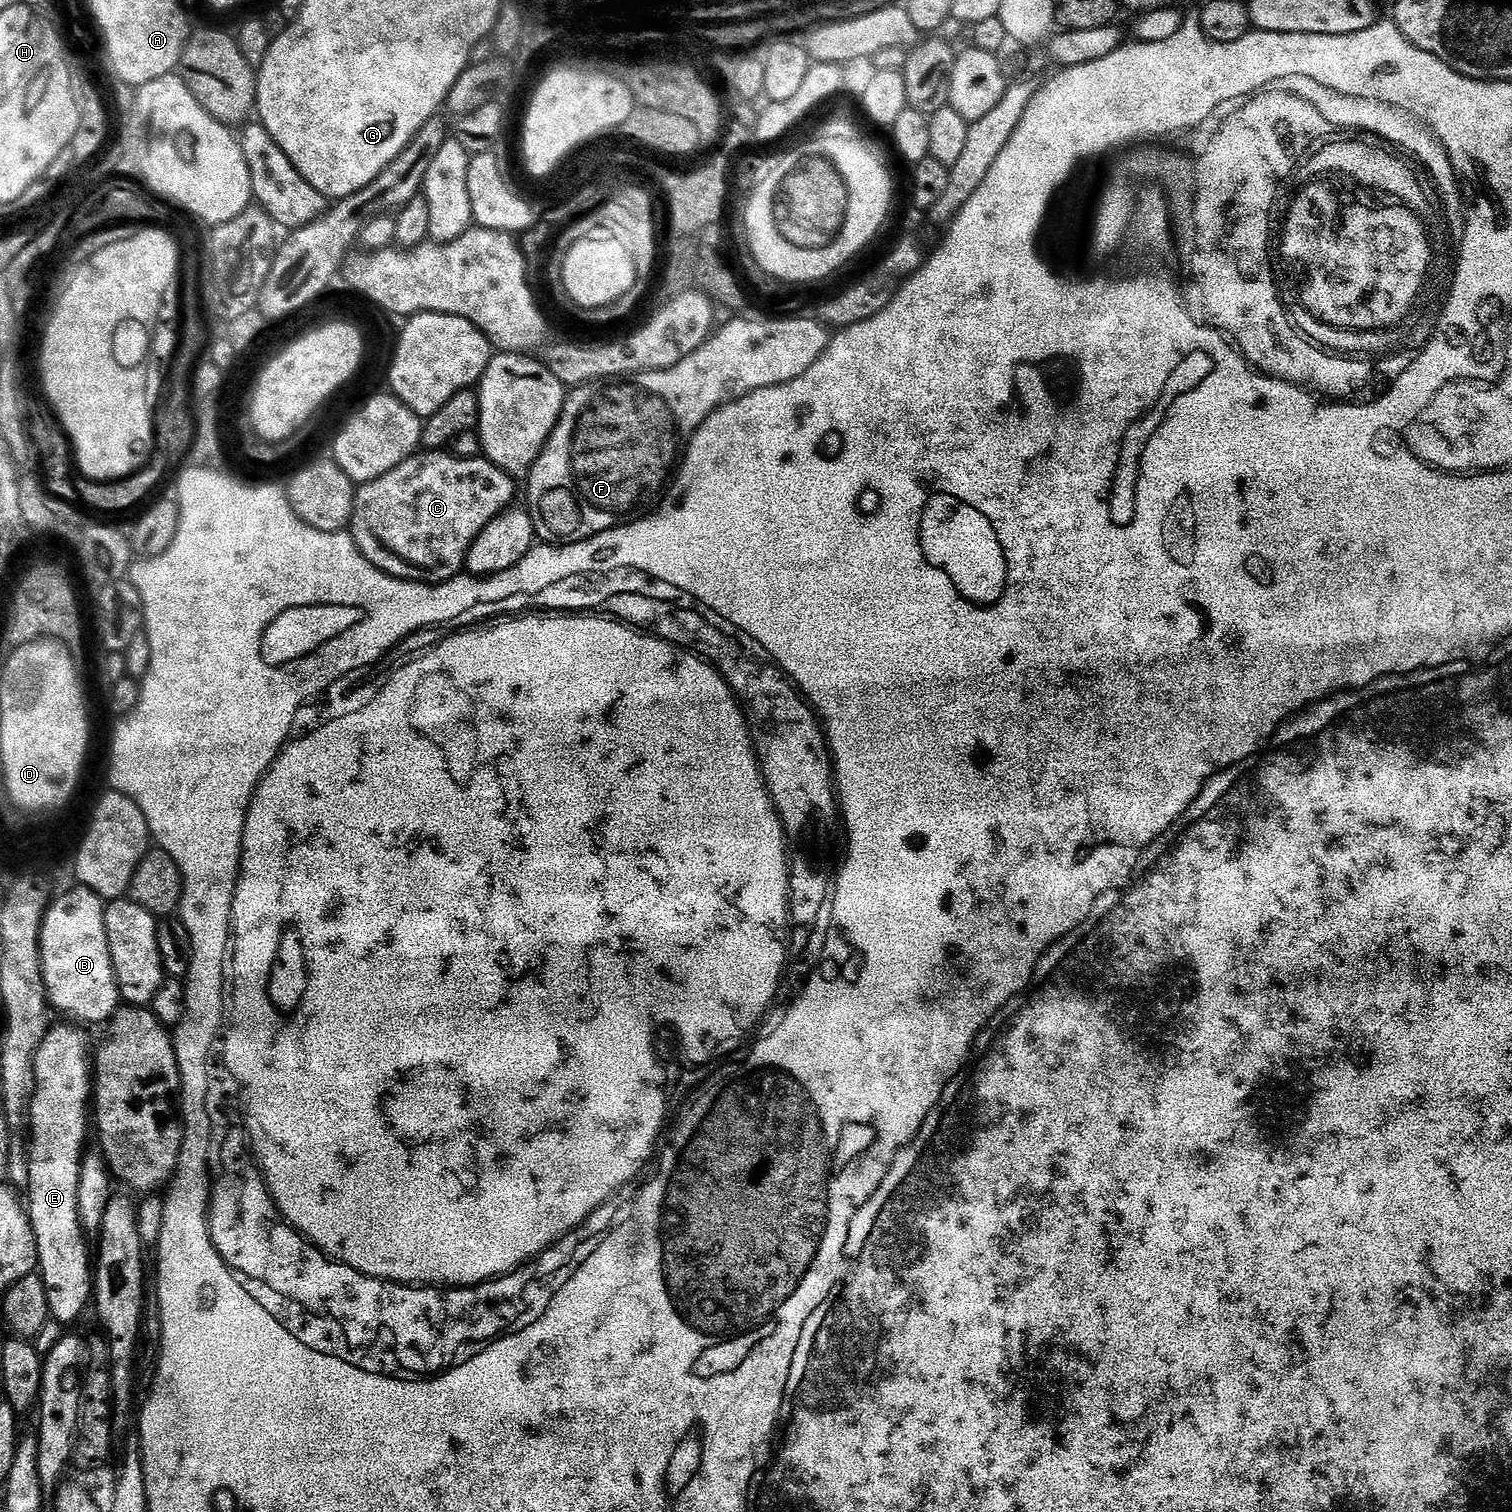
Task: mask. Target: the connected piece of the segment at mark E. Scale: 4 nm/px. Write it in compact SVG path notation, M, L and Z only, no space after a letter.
M56 1026L49 1027L48 1033L46 1034L46 1038L42 1042L42 1046L38 1050L38 1054L36 1055L36 1093L32 1096L32 1102L30 1105L30 1151L28 1153L28 1186L26 1189L26 1195L28 1195L28 1202L26 1200L26 1213L28 1216L29 1222L32 1224L32 1233L34 1234L34 1238L36 1239L36 1263L38 1265L38 1274L41 1278L44 1279L44 1284L48 1287L46 1290L46 1302L48 1303L48 1314L49 1317L53 1321L56 1320L60 1324L72 1324L75 1322L76 1319L79 1318L80 1315L83 1314L84 1311L89 1311L90 1305L93 1303L94 1300L94 1264L93 1261L90 1259L90 1252L88 1256L88 1252L84 1249L84 1239L86 1239L85 1233L82 1231L80 1227L80 1215L78 1214L78 1178L80 1177L80 1162L81 1159L86 1151L86 1145L84 1145L84 1135L87 1132L90 1132L90 1048L88 1052L88 1040L86 1037L83 1036L81 1029L76 1026L68 1026L72 1028L56 1028Z

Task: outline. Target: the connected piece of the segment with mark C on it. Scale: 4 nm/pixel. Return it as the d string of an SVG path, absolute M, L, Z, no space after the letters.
M428 450L394 466L382 478L359 485L354 498L352 541L380 572L413 584L445 584L461 575L472 543L495 519L513 507L517 481L483 458L457 459L444 450Z

